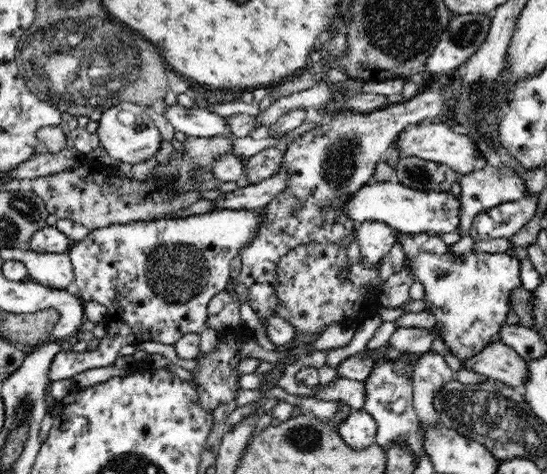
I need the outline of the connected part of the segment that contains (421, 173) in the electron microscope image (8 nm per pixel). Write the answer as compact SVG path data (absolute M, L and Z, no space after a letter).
M402 156L394 169L400 184L419 191L449 192L453 182L460 179L449 166L415 156Z

